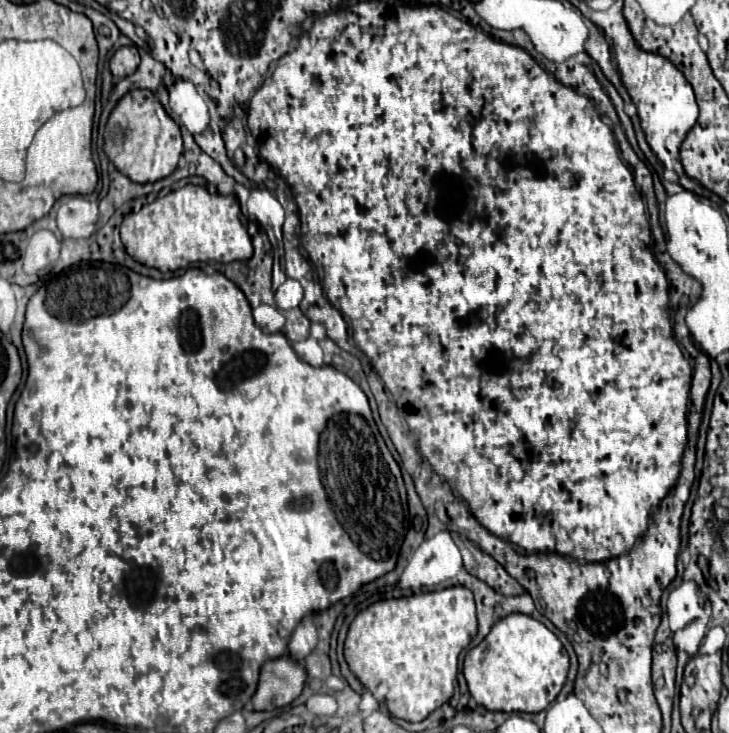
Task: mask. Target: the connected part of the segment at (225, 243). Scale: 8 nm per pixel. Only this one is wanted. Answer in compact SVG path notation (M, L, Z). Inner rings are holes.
M187 184L151 204L137 214L131 212L121 224L121 240L127 254L161 272L175 272L191 262L235 262L249 260L253 254L251 238L243 224L239 200L235 194L209 194L203 186Z

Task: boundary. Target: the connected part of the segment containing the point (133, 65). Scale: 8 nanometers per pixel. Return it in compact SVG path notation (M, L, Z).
M135 46L119 48L110 59L110 70L115 80L121 80L133 74L139 66L139 52Z

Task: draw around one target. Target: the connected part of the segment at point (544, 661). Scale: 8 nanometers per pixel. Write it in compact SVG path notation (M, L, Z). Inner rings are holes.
M529 615L505 616L485 640L471 648L463 674L473 700L493 712L541 712L561 692L569 672L569 656L561 640Z

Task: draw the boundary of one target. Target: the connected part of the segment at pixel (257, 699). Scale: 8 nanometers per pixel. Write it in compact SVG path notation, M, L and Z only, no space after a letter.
M281 656L261 666L257 692L251 698L255 712L271 712L289 706L303 690L305 668L301 662Z

